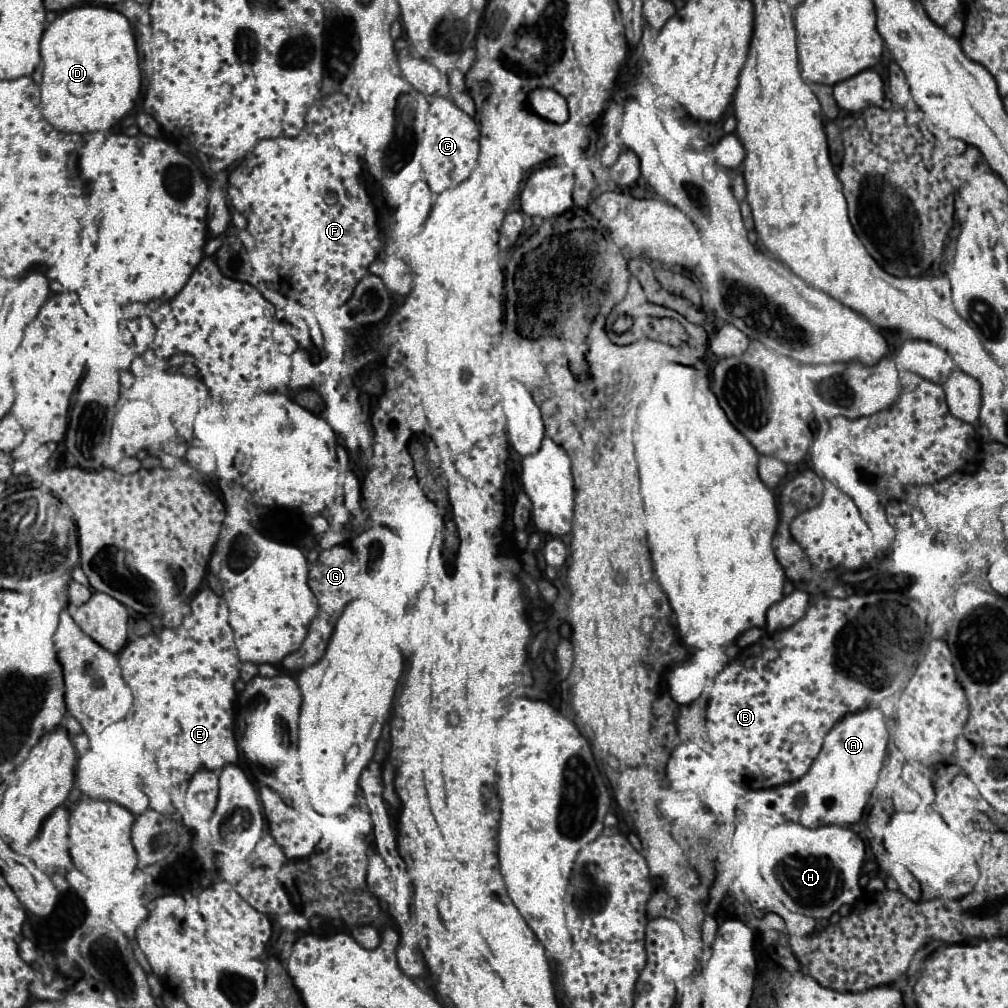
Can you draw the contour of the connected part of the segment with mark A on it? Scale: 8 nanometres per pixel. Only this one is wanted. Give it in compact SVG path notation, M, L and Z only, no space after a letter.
M880 709L848 713L824 737L824 745L810 771L798 781L766 789L764 801L772 801L770 809L774 809L776 819L782 815L784 819L796 821L804 827L818 827L822 823L852 825L862 817L868 797L876 787L886 749L888 731Z

